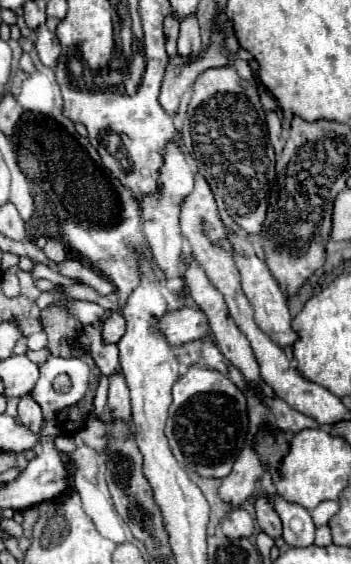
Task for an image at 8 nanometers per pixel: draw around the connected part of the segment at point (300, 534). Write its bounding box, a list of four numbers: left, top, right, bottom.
[261,491,315,547]

